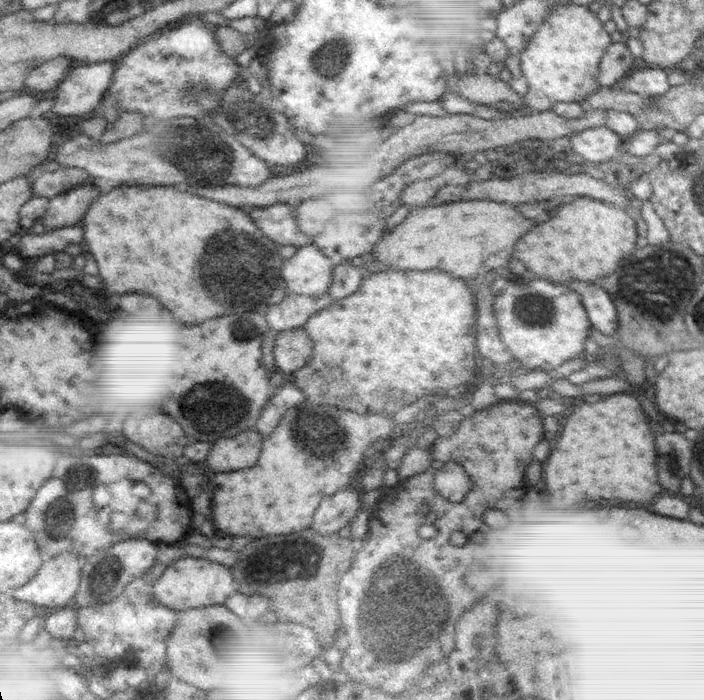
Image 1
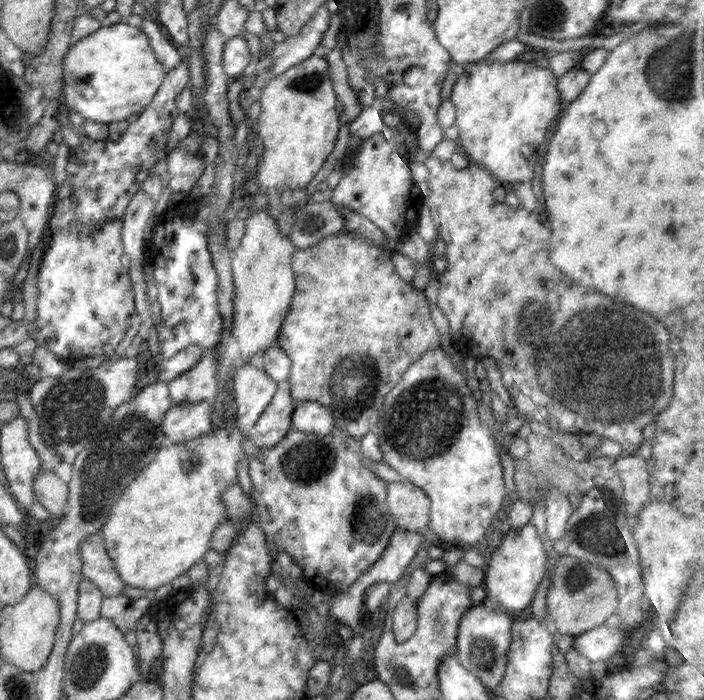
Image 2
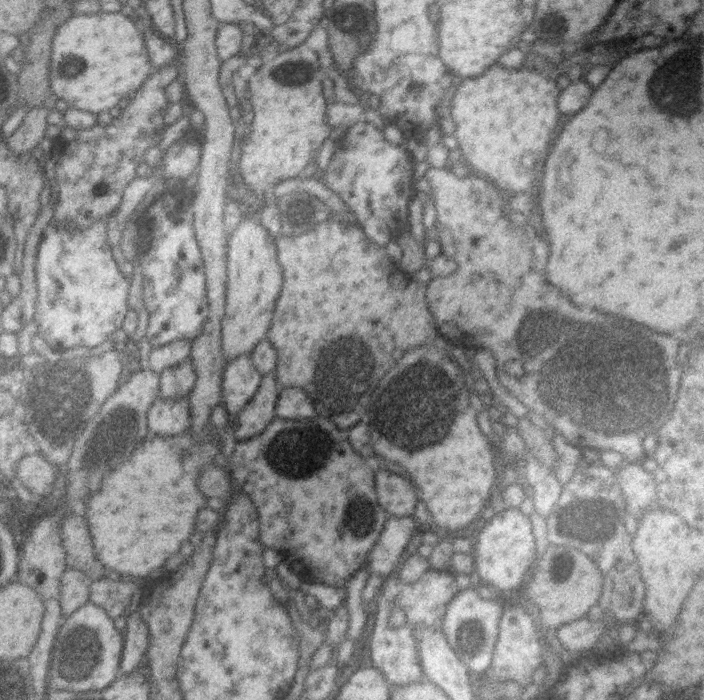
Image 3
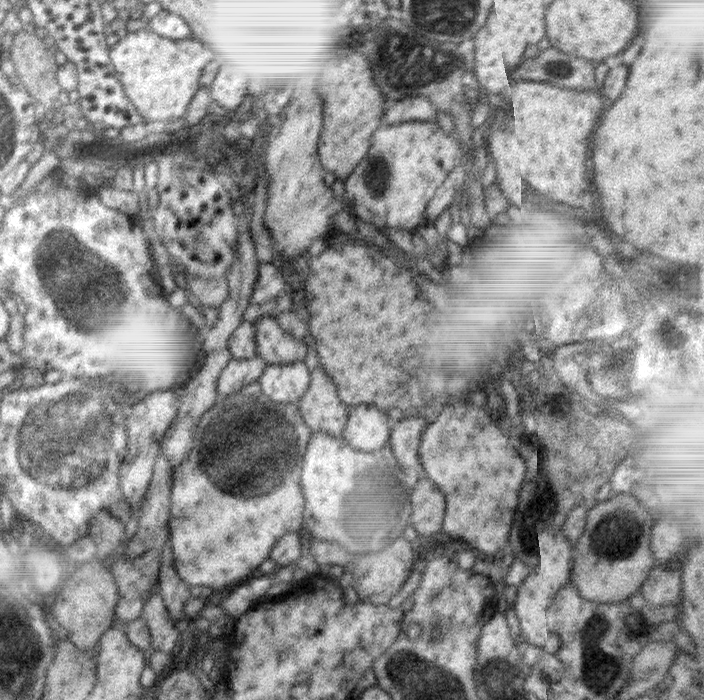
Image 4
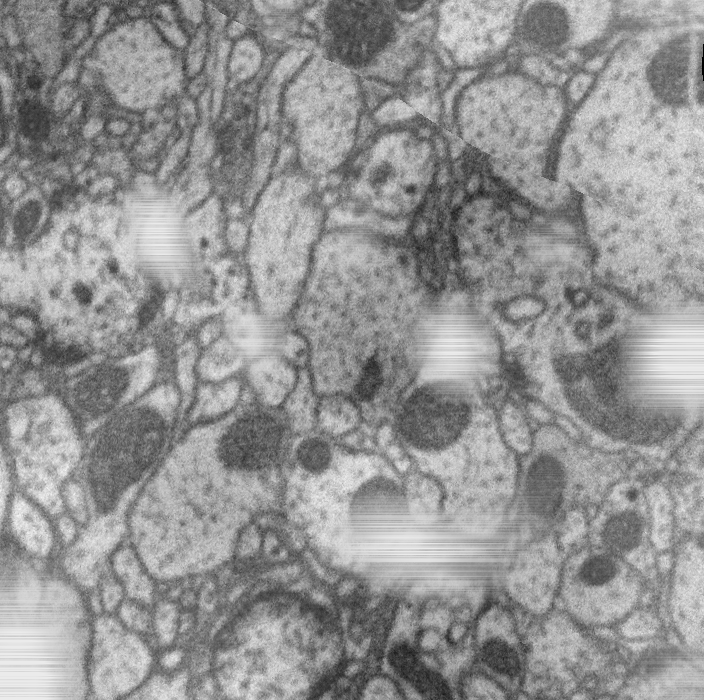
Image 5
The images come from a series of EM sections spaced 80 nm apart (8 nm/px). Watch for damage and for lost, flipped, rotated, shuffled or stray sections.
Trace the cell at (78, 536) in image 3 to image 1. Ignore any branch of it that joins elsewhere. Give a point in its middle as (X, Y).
(68, 208)

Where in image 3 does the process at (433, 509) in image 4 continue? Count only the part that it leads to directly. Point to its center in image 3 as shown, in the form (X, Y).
(397, 496)

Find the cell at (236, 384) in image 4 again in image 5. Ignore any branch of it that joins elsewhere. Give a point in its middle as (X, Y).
(213, 401)

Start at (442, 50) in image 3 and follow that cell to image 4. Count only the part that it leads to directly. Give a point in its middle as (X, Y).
(509, 16)

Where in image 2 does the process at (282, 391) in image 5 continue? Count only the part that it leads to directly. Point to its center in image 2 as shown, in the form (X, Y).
(254, 392)

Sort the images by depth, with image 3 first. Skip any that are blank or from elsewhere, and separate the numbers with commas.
3, 2, 5, 1, 4

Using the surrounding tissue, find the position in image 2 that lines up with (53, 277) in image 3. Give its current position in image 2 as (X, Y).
(60, 290)

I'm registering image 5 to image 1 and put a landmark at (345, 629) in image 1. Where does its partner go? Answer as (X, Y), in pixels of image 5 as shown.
(629, 450)

